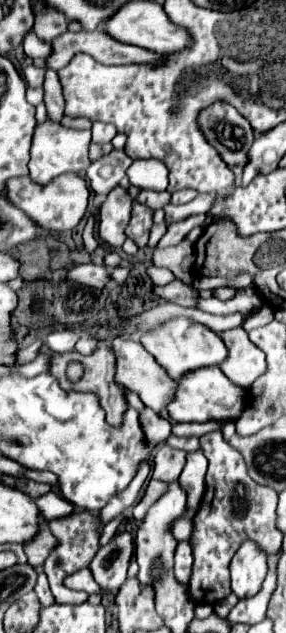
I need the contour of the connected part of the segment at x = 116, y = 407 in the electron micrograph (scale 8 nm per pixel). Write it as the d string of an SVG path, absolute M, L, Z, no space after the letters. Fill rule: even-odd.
M99 342L95 354L91 356L81 356L79 352L69 352L69 354L55 354L51 352L47 346L43 346L43 352L49 352L53 356L53 364L51 364L51 374L59 380L59 386L63 390L77 390L77 392L95 392L99 398L101 398L101 406L103 410L107 412L107 422L111 422L113 426L119 426L121 424L121 416L127 408L127 402L125 402L125 394L123 394L123 388L115 382L115 356L111 352L111 342ZM69 362L79 362L83 364L83 378L79 382L69 382L67 378L67 366Z

